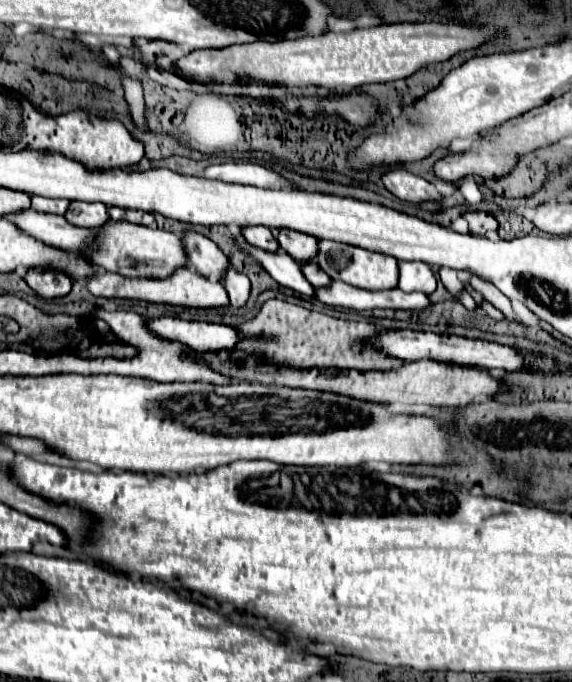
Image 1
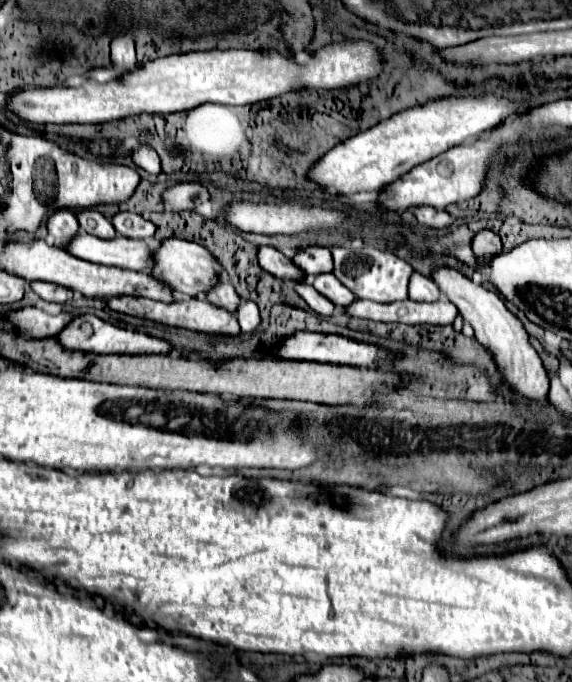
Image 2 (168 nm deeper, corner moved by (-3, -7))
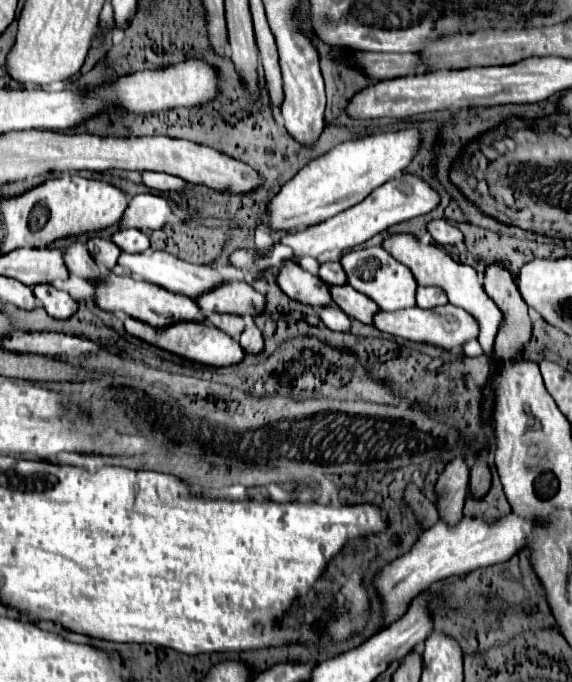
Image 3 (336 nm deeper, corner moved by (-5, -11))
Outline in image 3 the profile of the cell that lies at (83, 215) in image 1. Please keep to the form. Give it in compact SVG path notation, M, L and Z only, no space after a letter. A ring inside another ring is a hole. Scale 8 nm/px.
M91 237L87 241L87 247L89 247L89 253L93 255L93 259L97 259L97 263L101 263L109 271L115 267L117 257L121 253L119 247L113 241L105 241L105 239L99 239L99 237Z

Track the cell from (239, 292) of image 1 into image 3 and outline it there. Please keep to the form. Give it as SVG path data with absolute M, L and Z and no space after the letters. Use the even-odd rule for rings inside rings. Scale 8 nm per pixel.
M249 325L249 327L241 333L239 341L241 341L241 347L243 347L245 353L257 355L257 353L263 351L263 335L261 335L261 331L259 331L255 325Z

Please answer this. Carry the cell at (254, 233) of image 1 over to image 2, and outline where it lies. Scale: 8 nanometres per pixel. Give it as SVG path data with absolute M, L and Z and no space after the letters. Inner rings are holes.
M259 247L259 265L279 277L279 279L299 279L299 269L293 265L291 259L285 259L285 255L273 247Z

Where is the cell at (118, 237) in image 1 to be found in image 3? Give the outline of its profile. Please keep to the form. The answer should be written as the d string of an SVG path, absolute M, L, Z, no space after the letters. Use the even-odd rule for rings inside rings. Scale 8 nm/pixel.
M227 281L221 287L201 295L197 305L209 313L257 317L265 309L265 297L245 281Z

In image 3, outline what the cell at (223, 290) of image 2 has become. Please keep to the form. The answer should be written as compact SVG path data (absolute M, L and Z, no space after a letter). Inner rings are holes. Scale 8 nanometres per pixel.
M213 313L207 321L213 327L217 327L217 329L225 331L227 335L231 335L233 339L237 339L241 335L241 331L245 329L245 319L237 317L237 315L219 315L219 313Z

